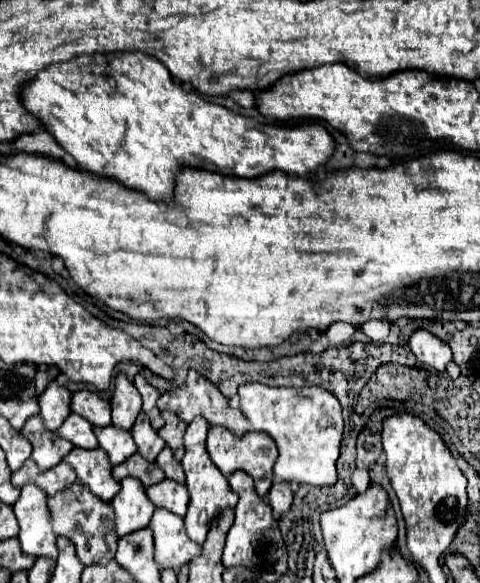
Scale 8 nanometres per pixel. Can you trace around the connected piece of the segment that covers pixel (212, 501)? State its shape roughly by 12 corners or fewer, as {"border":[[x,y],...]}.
{"border":[[201,417],[185,433],[181,461],[191,495],[185,529],[199,545],[221,509],[237,505],[205,447]]}

